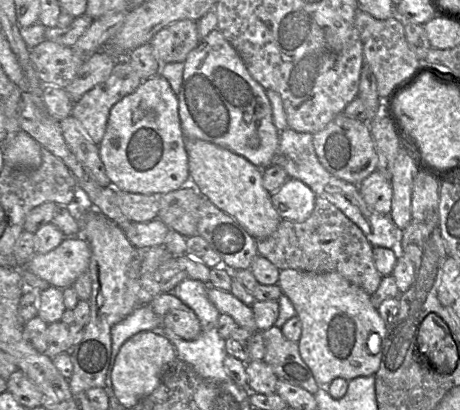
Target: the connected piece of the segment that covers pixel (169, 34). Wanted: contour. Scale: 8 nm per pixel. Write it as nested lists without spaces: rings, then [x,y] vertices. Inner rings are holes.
[[[185,19],[176,21],[158,31],[149,42],[154,57],[165,65],[183,62],[201,41],[197,21]]]

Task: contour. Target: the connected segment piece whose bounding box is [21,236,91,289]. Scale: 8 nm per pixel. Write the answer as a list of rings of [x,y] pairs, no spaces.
[[[65,237],[58,247],[45,254],[35,254],[21,269],[31,271],[51,286],[65,289],[88,271],[90,258],[91,248],[86,239]]]

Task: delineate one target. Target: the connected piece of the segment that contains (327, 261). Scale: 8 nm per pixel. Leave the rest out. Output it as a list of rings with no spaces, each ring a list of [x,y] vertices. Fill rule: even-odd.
[[[316,196],[315,207],[307,220],[295,222],[282,219],[277,229],[269,237],[255,240],[258,254],[268,259],[279,270],[295,269],[311,273],[335,272],[369,295],[372,295],[378,289],[382,280],[382,275],[374,263],[374,247],[367,240],[362,230],[339,208],[321,196]]]

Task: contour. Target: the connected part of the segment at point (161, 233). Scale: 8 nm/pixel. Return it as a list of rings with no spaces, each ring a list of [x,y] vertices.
[[[159,218],[148,222],[131,223],[125,230],[129,242],[139,250],[154,246],[164,246],[167,234],[171,229]]]

